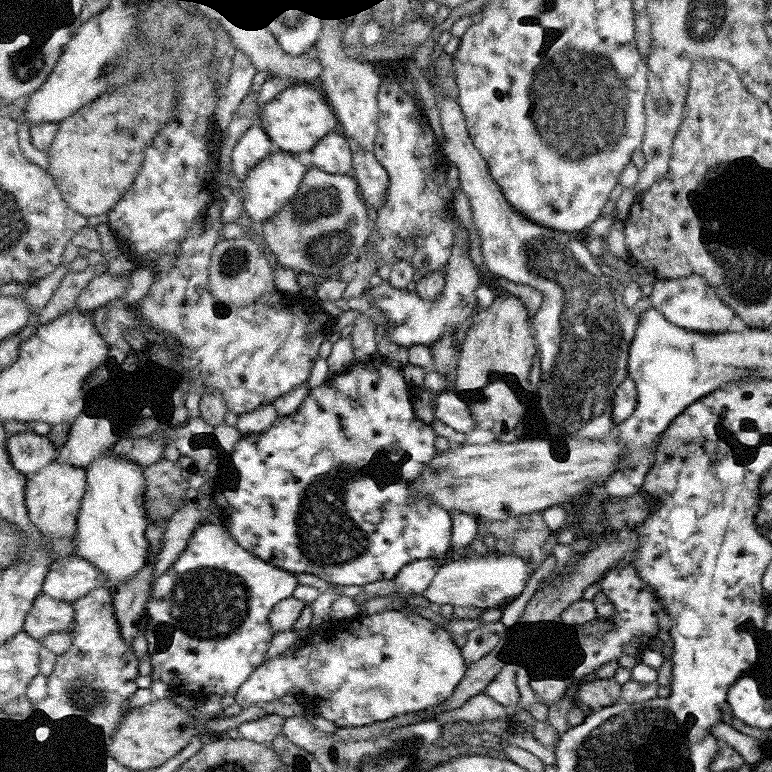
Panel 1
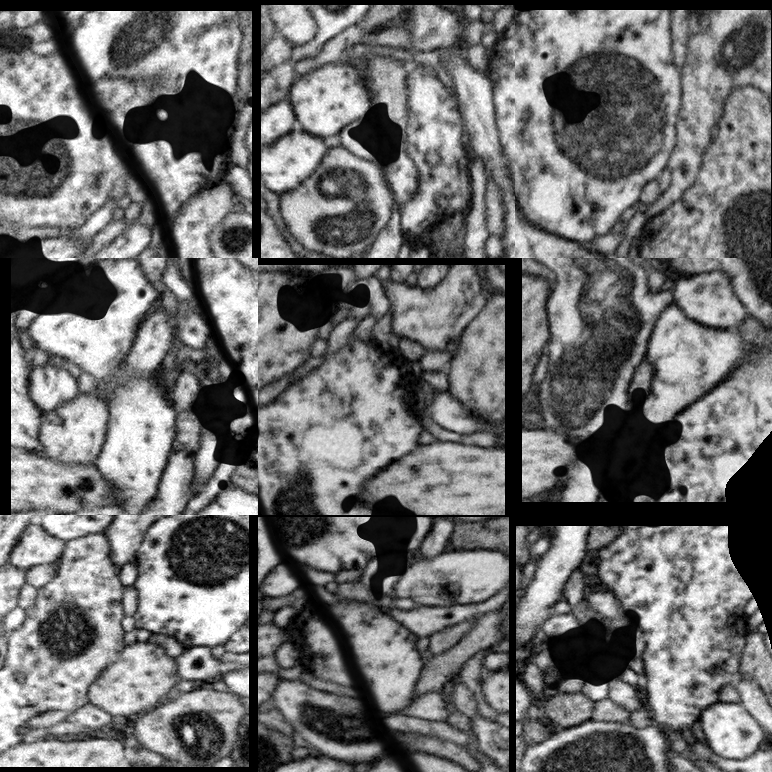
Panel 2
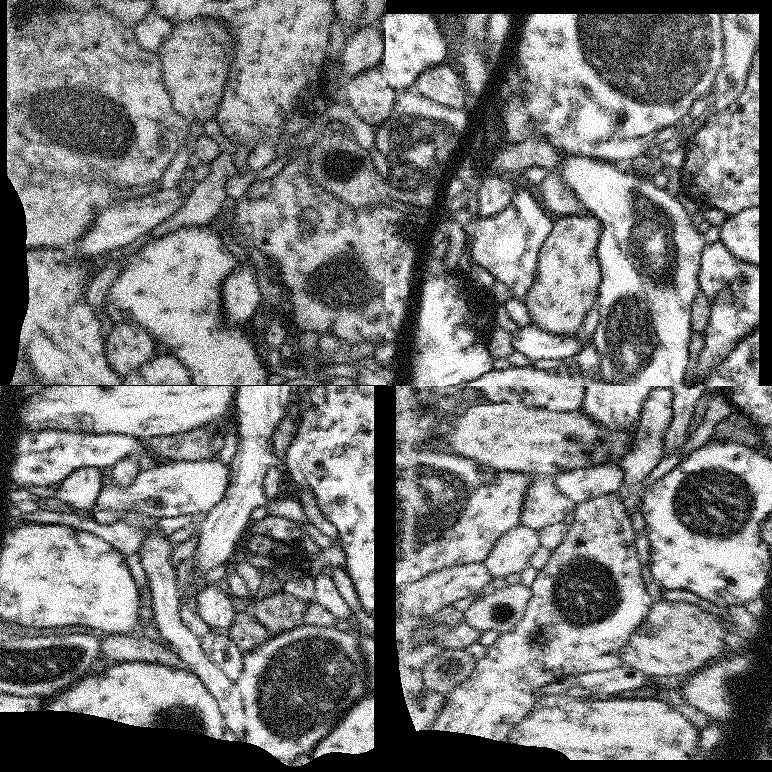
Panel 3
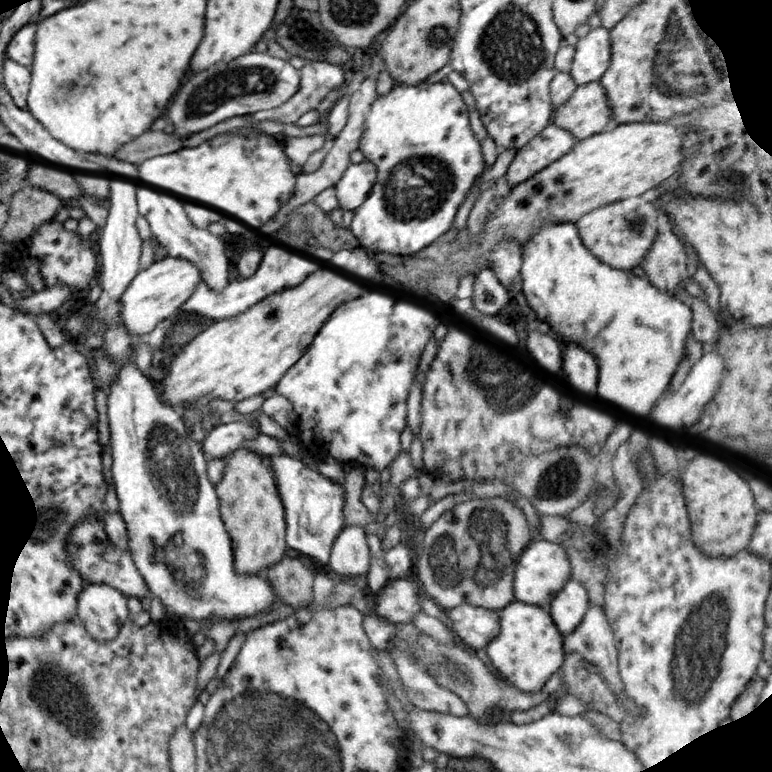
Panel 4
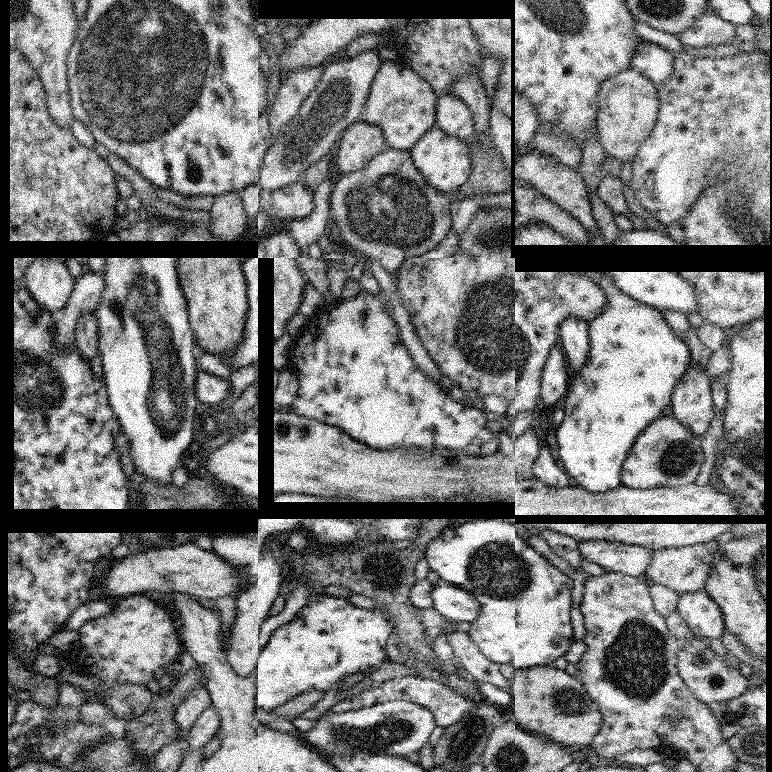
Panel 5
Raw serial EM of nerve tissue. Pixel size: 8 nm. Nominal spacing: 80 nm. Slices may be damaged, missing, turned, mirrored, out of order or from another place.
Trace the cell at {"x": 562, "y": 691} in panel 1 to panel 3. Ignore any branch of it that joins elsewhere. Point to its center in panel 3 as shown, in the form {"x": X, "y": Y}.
{"x": 216, "y": 609}

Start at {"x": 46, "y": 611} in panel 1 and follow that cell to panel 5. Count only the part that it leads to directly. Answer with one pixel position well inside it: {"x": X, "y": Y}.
{"x": 684, "y": 569}

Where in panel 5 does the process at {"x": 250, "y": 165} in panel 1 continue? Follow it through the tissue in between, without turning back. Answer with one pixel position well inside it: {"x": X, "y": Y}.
{"x": 451, "y": 116}

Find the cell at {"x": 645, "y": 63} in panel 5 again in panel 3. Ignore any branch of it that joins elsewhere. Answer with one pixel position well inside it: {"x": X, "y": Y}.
{"x": 152, "y": 32}

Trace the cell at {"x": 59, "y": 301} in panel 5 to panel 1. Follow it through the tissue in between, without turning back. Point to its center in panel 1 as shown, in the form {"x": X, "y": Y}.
{"x": 692, "y": 303}

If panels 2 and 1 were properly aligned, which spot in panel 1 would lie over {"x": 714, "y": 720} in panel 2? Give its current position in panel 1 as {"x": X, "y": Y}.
{"x": 738, "y": 695}

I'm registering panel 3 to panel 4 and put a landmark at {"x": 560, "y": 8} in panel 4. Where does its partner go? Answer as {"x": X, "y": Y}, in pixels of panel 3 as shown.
{"x": 521, "y": 603}

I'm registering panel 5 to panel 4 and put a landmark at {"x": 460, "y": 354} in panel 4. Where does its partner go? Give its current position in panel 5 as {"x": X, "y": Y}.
{"x": 466, "y": 356}

